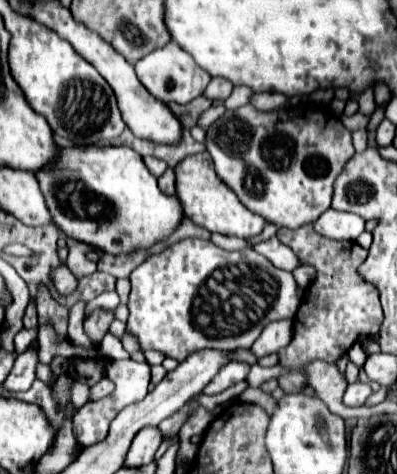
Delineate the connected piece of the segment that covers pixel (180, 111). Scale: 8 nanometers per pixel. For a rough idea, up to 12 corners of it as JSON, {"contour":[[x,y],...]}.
{"contour":[[205,96],[185,106],[169,102],[167,106],[185,128],[197,126],[199,116],[211,104]]}

